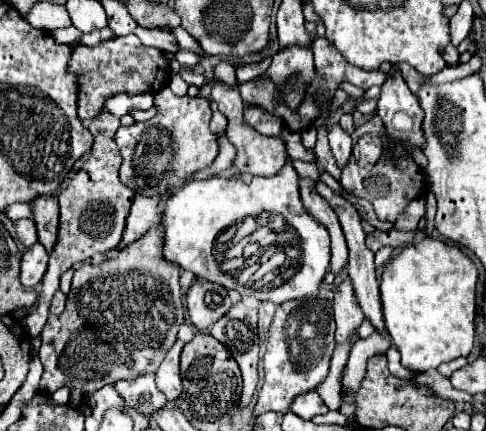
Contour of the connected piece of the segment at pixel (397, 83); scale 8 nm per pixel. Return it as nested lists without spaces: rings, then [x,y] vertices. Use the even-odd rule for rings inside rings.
[[[398,70],[388,72],[380,90],[376,114],[382,118],[388,136],[392,136],[398,144],[410,142],[418,148],[422,146],[424,136],[420,132],[420,122],[424,112]]]

